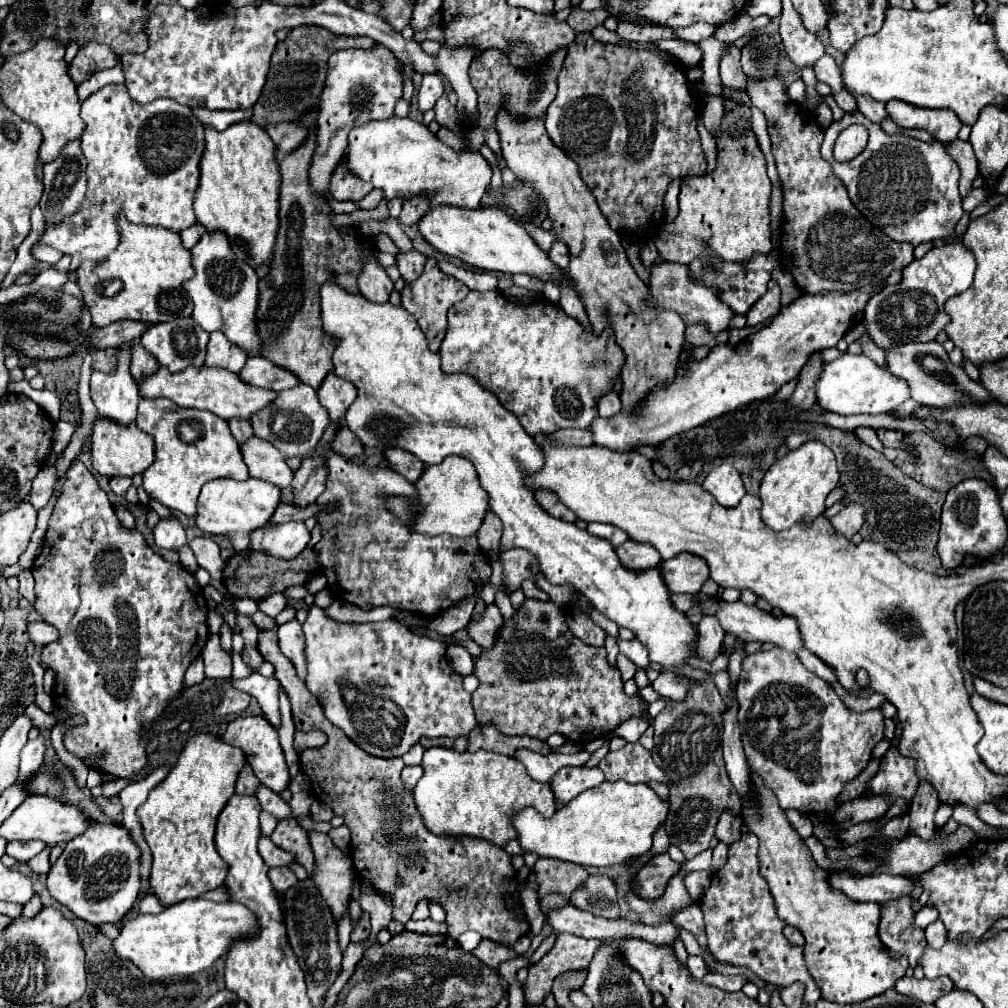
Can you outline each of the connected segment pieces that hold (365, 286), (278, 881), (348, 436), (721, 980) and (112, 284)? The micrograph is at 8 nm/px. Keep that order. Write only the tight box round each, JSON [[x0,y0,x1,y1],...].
[[358,257,394,303],[268,867,298,893],[332,425,364,459],[702,973,748,991],[78,219,194,327]]

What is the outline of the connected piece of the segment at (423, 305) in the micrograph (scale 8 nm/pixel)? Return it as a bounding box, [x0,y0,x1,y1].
[402,259,468,353]

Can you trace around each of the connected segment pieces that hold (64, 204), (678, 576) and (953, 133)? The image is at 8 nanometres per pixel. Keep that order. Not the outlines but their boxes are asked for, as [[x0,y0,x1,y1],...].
[[40,141,88,223],[660,553,708,593],[886,99,962,143]]

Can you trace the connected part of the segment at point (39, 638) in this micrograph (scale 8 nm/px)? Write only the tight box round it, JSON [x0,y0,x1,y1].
[28,621,58,645]

